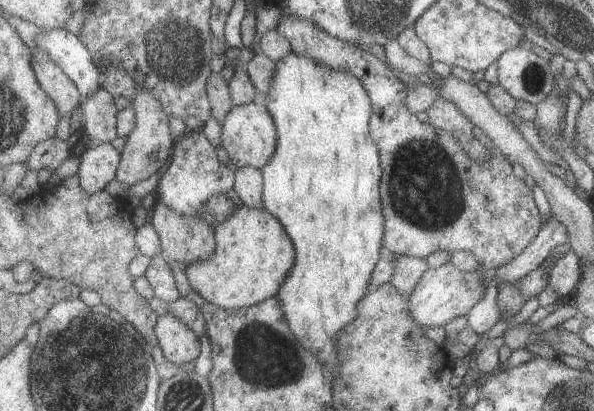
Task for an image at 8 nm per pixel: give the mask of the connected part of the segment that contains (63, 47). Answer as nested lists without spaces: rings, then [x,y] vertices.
[[[43,29],[37,35],[35,41],[37,42],[37,46],[48,50],[52,54],[52,57],[65,69],[65,72],[68,72],[68,75],[72,77],[81,89],[85,100],[96,95],[104,88],[103,80],[105,79],[105,72],[97,64],[93,51],[88,47],[88,44],[85,44],[84,40],[81,40],[79,35],[76,36],[67,29]]]

